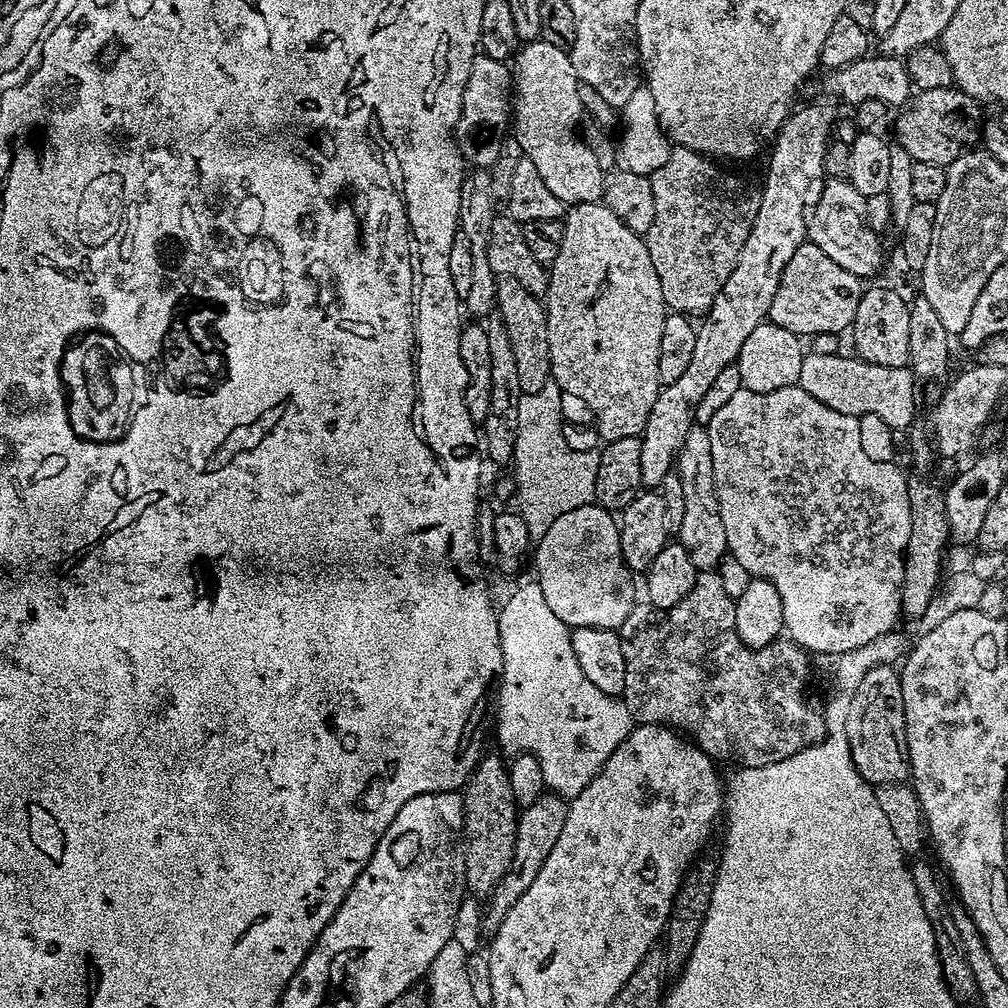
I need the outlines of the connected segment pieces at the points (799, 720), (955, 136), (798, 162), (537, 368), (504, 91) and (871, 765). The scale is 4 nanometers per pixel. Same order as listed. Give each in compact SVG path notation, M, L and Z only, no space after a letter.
M704 570L697 575L694 586L682 602L678 602L669 608L655 608L647 602L637 603L618 629L620 645L622 646L622 658L626 658L626 686L624 687L623 702L633 717L640 724L662 724L673 730L679 730L687 734L694 741L697 748L701 748L713 761L729 760L732 766L743 766L746 768L761 768L770 766L774 762L780 762L782 758L788 758L790 754L796 754L809 744L819 741L826 732L826 721L819 707L815 708L810 701L804 700L804 687L808 684L808 659L809 655L799 644L788 638L781 638L770 642L764 648L751 648L738 638L734 626L734 610L736 602L733 596L726 594L722 586L722 578L719 571Z
M926 88L917 91L896 116L895 143L901 144L915 162L946 166L969 146L977 143L982 132L981 105L959 88Z
M808 104L805 108L800 108L797 112L789 111L787 115L783 117L784 125L780 128L780 133L776 136L776 141L772 144L772 157L768 160L768 173L764 176L764 189L758 192L758 203L756 205L756 210L752 218L752 229L750 234L746 238L746 242L742 246L742 250L738 254L736 259L736 264L730 270L730 274L726 278L726 282L722 286L722 290L714 298L714 302L708 308L706 315L703 317L704 325L699 325L696 328L696 337L694 338L694 354L690 354L690 364L686 366L685 372L679 376L674 382L663 385L660 389L660 393L656 396L656 401L654 406L650 410L650 418L646 418L646 426L644 427L643 433L640 436L640 445L642 446L642 460L640 462L640 483L645 489L652 490L657 486L663 485L666 474L673 471L674 465L672 465L672 459L676 456L676 451L684 444L684 435L688 432L688 423L693 423L694 420L694 404L693 402L698 401L702 398L702 394L706 394L706 390L710 386L710 382L714 382L714 378L718 376L718 370L722 370L726 366L735 364L739 358L739 348L746 341L748 335L750 335L754 328L766 320L768 314L768 307L770 302L774 298L774 290L778 286L780 281L780 272L784 268L784 263L788 260L788 257L792 255L799 244L805 243L806 240L806 204L804 208L804 199L808 196L808 187L815 182L819 176L823 177L825 171L823 168L823 156L826 152L826 147L830 143L830 137L834 132L834 124L832 128L832 108L828 104Z
M505 276L496 281L495 311L504 323L510 346L514 350L514 366L518 366L518 389L521 393L537 392L549 383L548 366L548 318L546 308L534 294L526 290L514 278Z
M483 54L472 60L470 74L462 94L462 110L456 123L456 145L460 154L473 169L488 170L500 159L500 139L510 128L510 93L513 91L513 73L509 65Z
M881 662L860 680L855 681L853 692L850 692L848 712L844 715L844 733L850 748L850 758L856 767L856 773L868 784L899 784L910 776L908 767L908 743L906 742L906 722L904 721L904 703L902 702L902 686L900 673L891 663Z

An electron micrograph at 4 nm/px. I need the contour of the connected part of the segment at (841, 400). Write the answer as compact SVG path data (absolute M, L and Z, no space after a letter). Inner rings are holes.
M812 352L805 355L801 362L798 386L806 390L818 402L830 406L847 416L859 418L862 415L874 414L886 422L893 430L904 428L916 414L917 377L911 367L891 368L878 366L849 354L818 354Z

